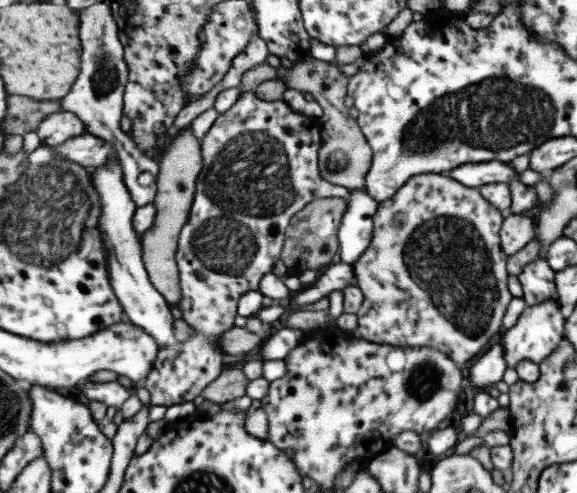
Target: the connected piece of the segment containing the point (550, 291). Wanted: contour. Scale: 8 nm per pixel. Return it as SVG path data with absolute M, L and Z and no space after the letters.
M535 258L523 266L516 275L522 289L524 305L539 305L541 301L556 298L555 271L544 258Z

